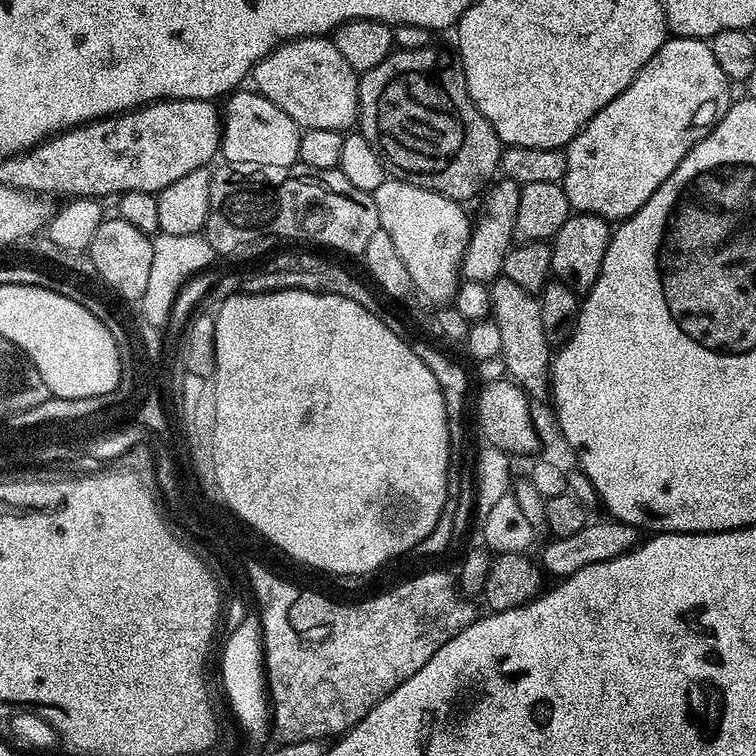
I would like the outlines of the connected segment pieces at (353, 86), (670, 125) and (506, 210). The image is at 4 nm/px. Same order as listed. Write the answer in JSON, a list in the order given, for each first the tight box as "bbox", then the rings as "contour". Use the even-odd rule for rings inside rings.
[{"bbox":[250,36,360,132],"contour":[[[322,36],[281,42],[276,51],[259,60],[250,80],[256,83],[255,91],[274,102],[301,129],[344,132],[357,123],[360,115],[360,76],[338,54],[336,43]]]},{"bbox":[563,36,733,222],"contour":[[[672,36],[664,45],[638,70],[634,82],[614,98],[590,121],[576,137],[568,143],[566,158],[566,174],[563,178],[564,193],[570,206],[576,212],[585,212],[601,216],[609,222],[629,220],[674,174],[678,162],[690,154],[690,150],[726,114],[733,104],[733,85],[726,74],[722,74],[722,66],[718,66],[714,58],[714,50],[708,40],[695,40],[689,36]]]},{"bbox":[461,177,521,284],"contour":[[[508,177],[499,180],[481,195],[478,212],[471,223],[471,237],[461,264],[461,275],[467,280],[490,284],[497,279],[503,273],[505,256],[514,242],[521,185]]]}]

